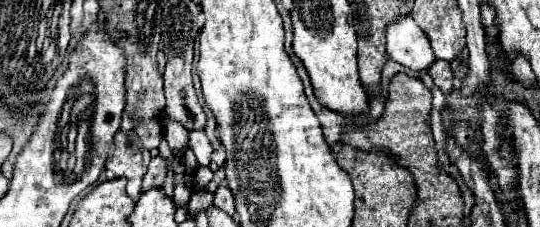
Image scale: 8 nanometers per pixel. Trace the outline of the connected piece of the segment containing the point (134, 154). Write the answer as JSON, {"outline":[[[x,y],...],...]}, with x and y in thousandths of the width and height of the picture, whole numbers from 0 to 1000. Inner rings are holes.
{"outline":[[[233,656],[219,665],[196,709],[196,744],[207,753],[215,780],[233,780],[237,789],[237,859],[244,885],[259,868],[259,824],[263,824],[263,780],[274,744],[278,674],[267,683],[267,656]]]}

